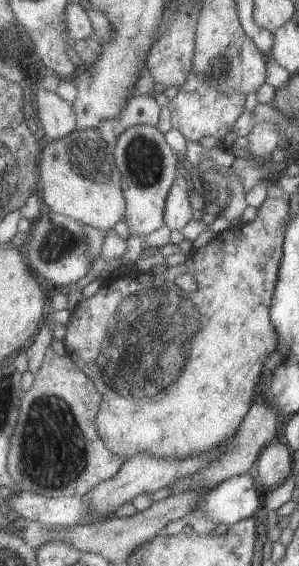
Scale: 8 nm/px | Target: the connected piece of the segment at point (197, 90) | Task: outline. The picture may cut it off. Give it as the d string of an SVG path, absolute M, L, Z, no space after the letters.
M194 69L188 75L185 83L179 87L177 94L166 105L170 113L168 127L177 129L186 141L199 141L201 137L215 137L217 141L227 131L233 130L235 120L244 111L242 93L221 94L216 88L211 88L209 82L194 75Z

